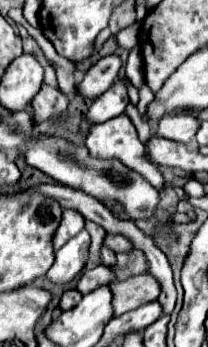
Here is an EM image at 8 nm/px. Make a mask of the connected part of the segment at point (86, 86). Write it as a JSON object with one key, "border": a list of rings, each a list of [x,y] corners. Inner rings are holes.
{"border":[[[105,56],[101,58],[95,66],[91,66],[85,74],[85,78],[81,82],[77,82],[77,96],[83,96],[83,98],[97,98],[101,96],[107,88],[111,88],[111,84],[115,82],[115,76],[121,68],[121,60],[119,56]]]}

